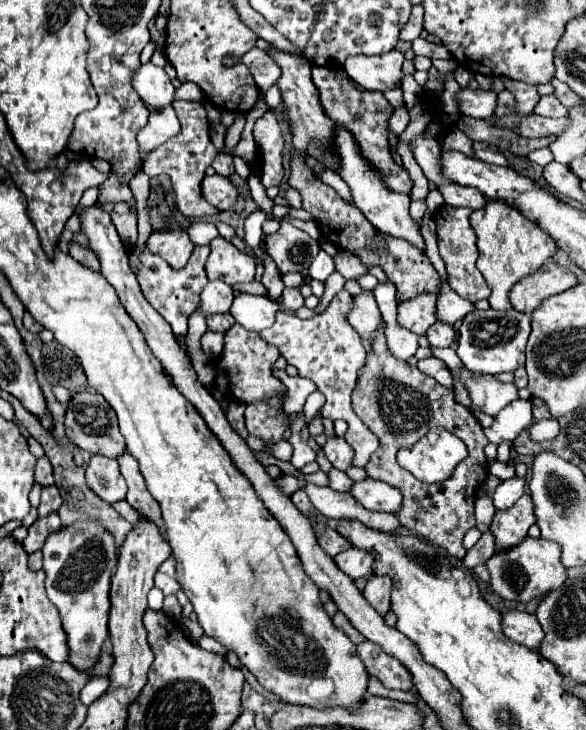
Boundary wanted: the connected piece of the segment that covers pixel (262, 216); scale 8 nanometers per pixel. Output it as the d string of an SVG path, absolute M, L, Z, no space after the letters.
M257 210L257 212L253 212L253 214L245 220L245 244L247 244L247 246L257 248L257 246L261 244L261 236L263 236L261 226L263 226L265 220L271 220L271 218L273 218L273 216L269 216L269 214Z

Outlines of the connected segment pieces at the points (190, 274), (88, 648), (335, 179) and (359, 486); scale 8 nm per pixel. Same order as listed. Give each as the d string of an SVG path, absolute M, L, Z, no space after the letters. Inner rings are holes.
M145 246L139 254L139 268L137 268L137 282L141 286L141 292L145 300L171 324L175 336L187 334L187 320L197 308L200 301L200 294L209 282L205 278L205 262L209 256L209 246L195 246L193 256L181 270L173 270L161 256L149 252Z
M97 520L63 528L57 534L51 534L43 546L47 598L57 606L67 634L67 660L81 672L89 672L93 668L107 638L107 616L111 606L109 584L115 564L117 550L113 546L113 536Z
M309 158L308 163L312 169L316 170L318 177L325 182L327 186L331 186L331 188L333 188L345 202L353 204L353 200L351 200L351 190L349 190L349 186L345 186L345 182L343 182L343 178L341 178L339 174L329 172L329 170L320 169L315 158Z
M365 478L361 482L355 482L351 488L351 496L367 510L371 512L391 512L395 514L401 510L403 494L385 482L377 482L373 478Z

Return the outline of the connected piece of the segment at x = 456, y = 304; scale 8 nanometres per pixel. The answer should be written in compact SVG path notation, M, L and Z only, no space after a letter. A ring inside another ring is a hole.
M445 280L441 282L441 294L437 298L437 320L455 324L465 314L469 314L473 308L475 306L469 300L461 298L459 294L455 294L455 290L451 290Z

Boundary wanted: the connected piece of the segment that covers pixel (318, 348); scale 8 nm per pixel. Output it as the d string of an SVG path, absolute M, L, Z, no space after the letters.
M341 290L339 294L335 294L335 298L331 300L329 308L323 314L317 314L309 320L301 320L297 316L277 312L275 324L259 334L265 342L279 348L279 352L287 360L287 364L293 364L301 376L311 378L317 384L317 388L325 394L327 402L321 408L321 416L331 418L331 420L341 418L349 424L343 438L355 450L353 466L363 468L369 462L371 454L377 450L379 442L377 442L377 436L373 432L369 432L369 428L353 414L353 408L351 408L351 392L355 386L357 370L363 366L367 352L361 344L359 334L347 322L349 310L351 310L351 294L347 290Z

